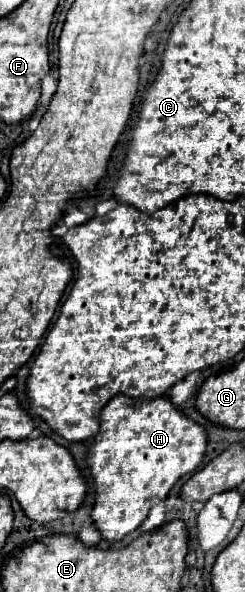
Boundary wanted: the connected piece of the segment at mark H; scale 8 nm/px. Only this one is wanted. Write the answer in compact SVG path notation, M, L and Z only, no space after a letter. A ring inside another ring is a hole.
M115 395L103 407L101 429L87 455L97 491L91 517L103 539L115 543L133 533L147 519L149 509L163 501L183 475L201 465L205 451L207 429L185 417L169 397L141 401Z

